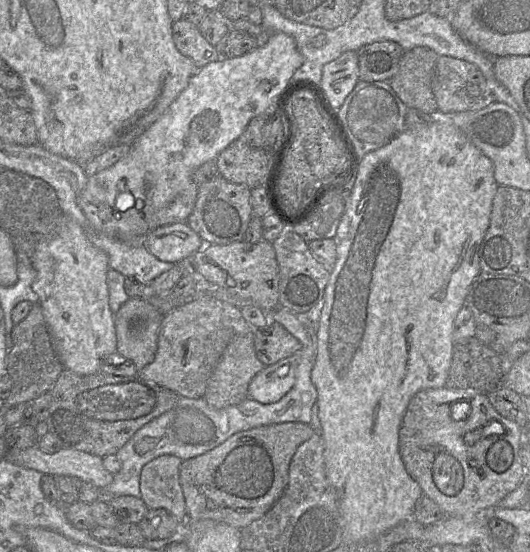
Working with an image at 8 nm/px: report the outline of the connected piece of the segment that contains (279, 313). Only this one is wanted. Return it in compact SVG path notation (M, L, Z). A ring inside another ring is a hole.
M279 306L268 314L270 321L282 325L301 343L301 359L290 391L275 403L262 404L248 397L239 404L222 409L210 407L203 397L181 396L172 409L145 424L119 449L115 454L121 464L119 472L106 488L98 489L106 489L117 496L140 498L141 470L161 455L174 455L184 461L210 451L239 431L282 422L310 423L312 407L317 401L317 390L311 379L317 353L317 334L311 331L313 327L305 327L289 309Z

